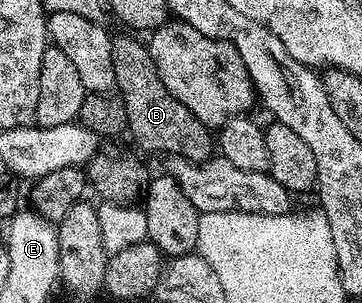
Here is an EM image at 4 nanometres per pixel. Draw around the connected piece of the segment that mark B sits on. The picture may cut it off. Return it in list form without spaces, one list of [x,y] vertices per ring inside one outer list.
[[[112,37],[112,58],[114,59],[114,79],[116,80],[115,92],[122,99],[126,107],[128,120],[128,133],[136,140],[140,149],[148,153],[164,153],[173,157],[185,157],[187,161],[207,161],[214,153],[214,133],[207,125],[193,115],[190,107],[178,103],[170,91],[166,91],[166,83],[158,75],[158,67],[154,67],[154,59],[150,55],[147,44],[143,40],[135,41],[132,37]]]

